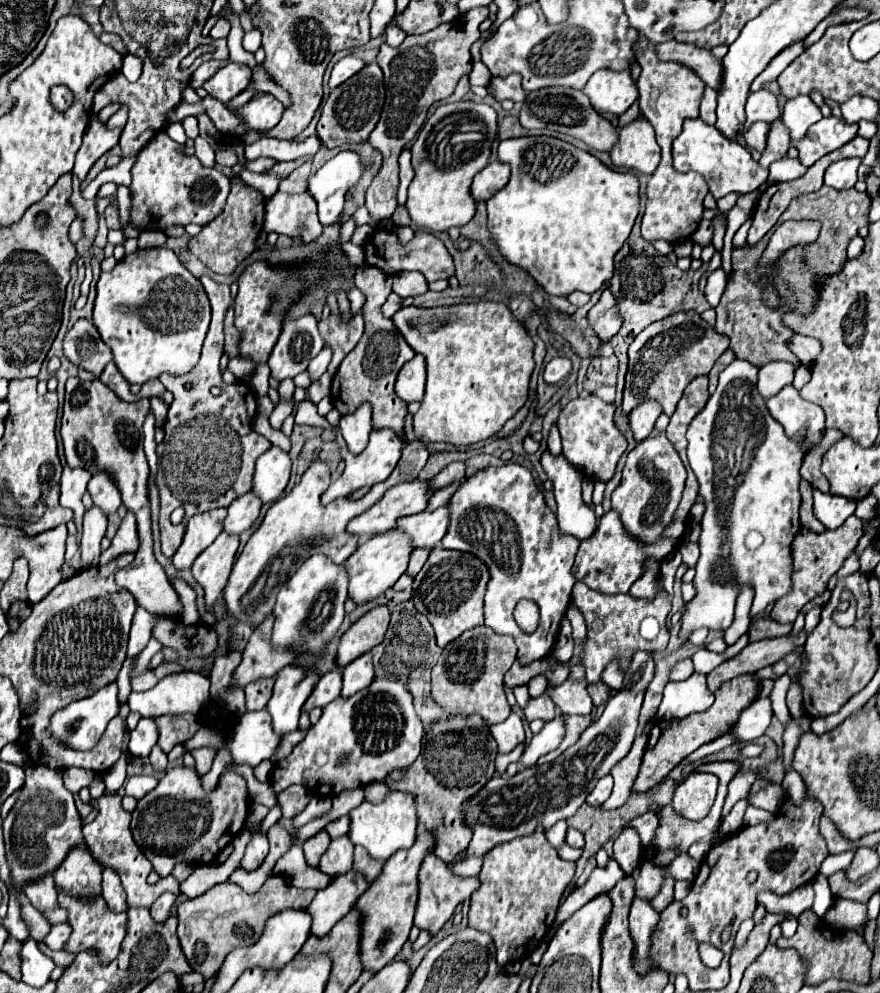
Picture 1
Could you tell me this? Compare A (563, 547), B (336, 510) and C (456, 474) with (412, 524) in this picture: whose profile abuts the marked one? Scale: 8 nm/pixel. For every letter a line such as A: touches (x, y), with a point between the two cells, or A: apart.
A: touches (448, 524)
B: apart
C: apart

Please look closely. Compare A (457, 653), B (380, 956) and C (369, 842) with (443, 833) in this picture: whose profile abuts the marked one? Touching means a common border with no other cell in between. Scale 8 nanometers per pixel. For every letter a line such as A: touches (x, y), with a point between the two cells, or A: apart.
A: touches (469, 715)
B: touches (431, 834)
C: touches (414, 804)

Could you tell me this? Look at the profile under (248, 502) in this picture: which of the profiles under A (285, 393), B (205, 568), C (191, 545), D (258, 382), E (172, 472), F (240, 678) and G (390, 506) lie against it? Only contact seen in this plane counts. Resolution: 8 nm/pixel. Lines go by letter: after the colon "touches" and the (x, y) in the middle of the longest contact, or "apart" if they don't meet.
A: apart
B: touches (230, 534)
C: touches (223, 519)
D: apart
E: touches (237, 497)
F: apart
G: apart

